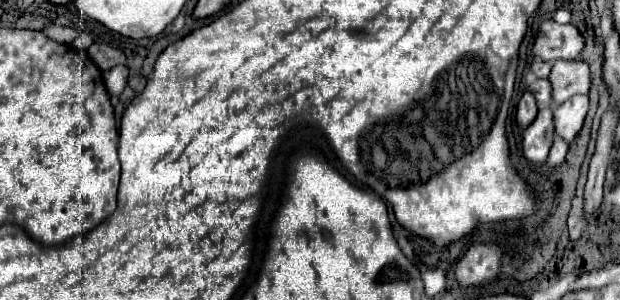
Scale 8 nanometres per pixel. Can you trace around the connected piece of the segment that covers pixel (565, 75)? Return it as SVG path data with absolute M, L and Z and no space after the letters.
M581 60L553 62L549 82L553 86L553 102L563 104L575 94L589 92L589 66Z

